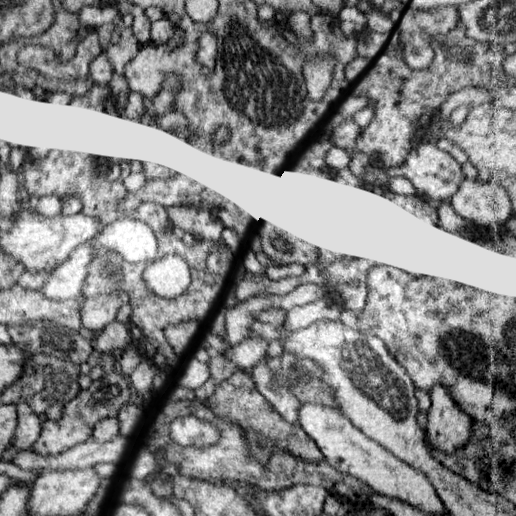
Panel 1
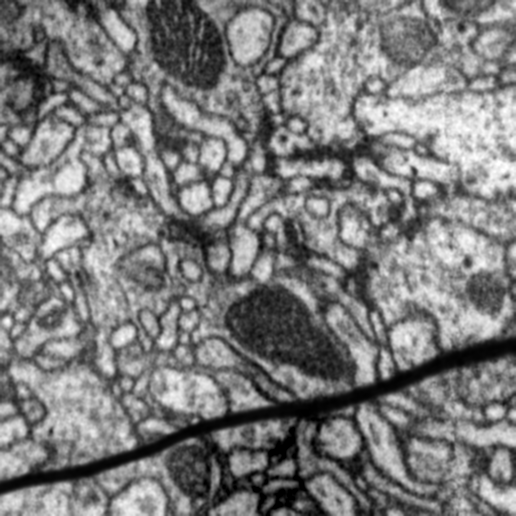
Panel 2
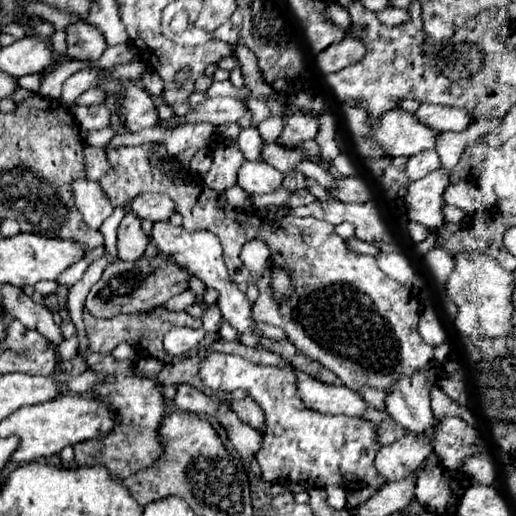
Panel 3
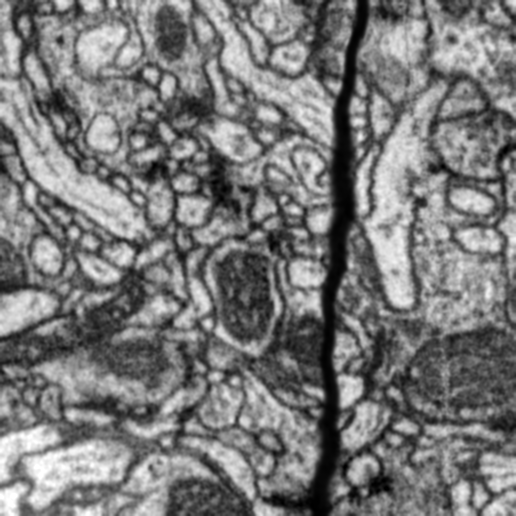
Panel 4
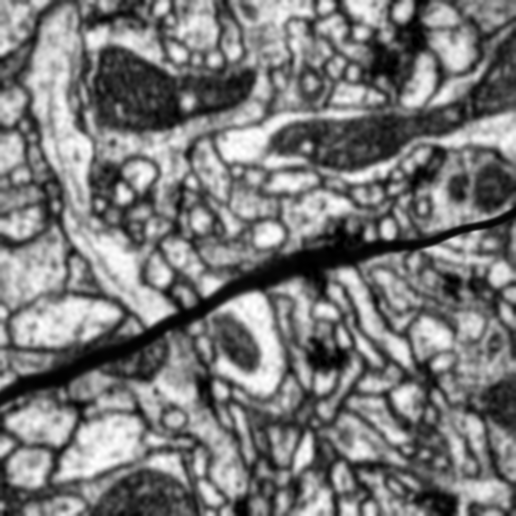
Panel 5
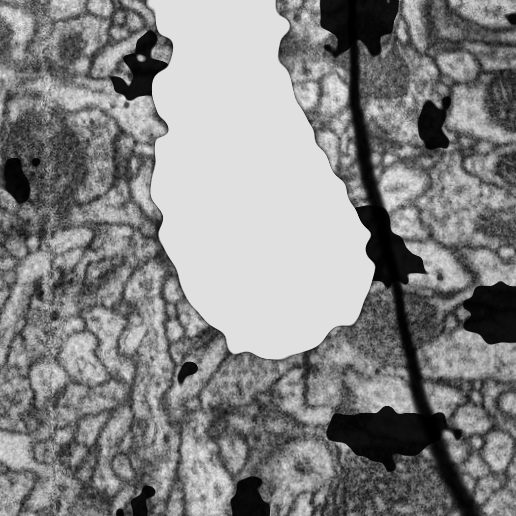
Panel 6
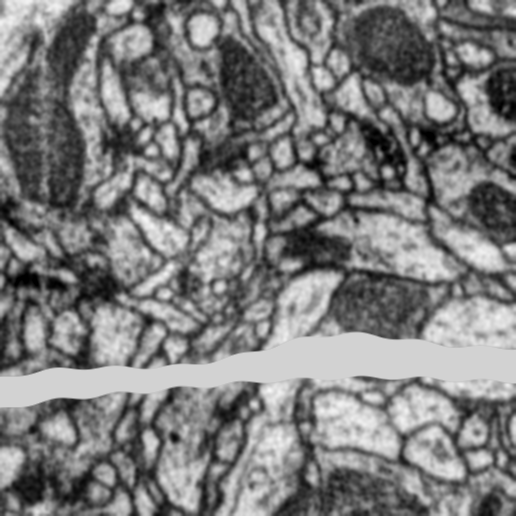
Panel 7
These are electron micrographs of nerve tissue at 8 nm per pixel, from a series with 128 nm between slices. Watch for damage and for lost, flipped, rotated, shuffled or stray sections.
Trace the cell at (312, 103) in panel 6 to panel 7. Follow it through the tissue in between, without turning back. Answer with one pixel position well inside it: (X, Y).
(322, 79)

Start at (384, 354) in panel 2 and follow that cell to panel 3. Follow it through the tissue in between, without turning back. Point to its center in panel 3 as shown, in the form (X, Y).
(429, 326)

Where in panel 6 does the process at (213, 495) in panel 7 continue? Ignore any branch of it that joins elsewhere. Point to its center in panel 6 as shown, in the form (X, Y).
(233, 449)

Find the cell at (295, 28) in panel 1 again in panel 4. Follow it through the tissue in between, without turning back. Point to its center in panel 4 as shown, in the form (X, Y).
(259, 46)

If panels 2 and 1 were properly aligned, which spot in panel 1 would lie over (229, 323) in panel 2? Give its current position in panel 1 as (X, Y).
(255, 373)

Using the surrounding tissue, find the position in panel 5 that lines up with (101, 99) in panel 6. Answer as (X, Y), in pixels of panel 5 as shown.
(415, 133)

